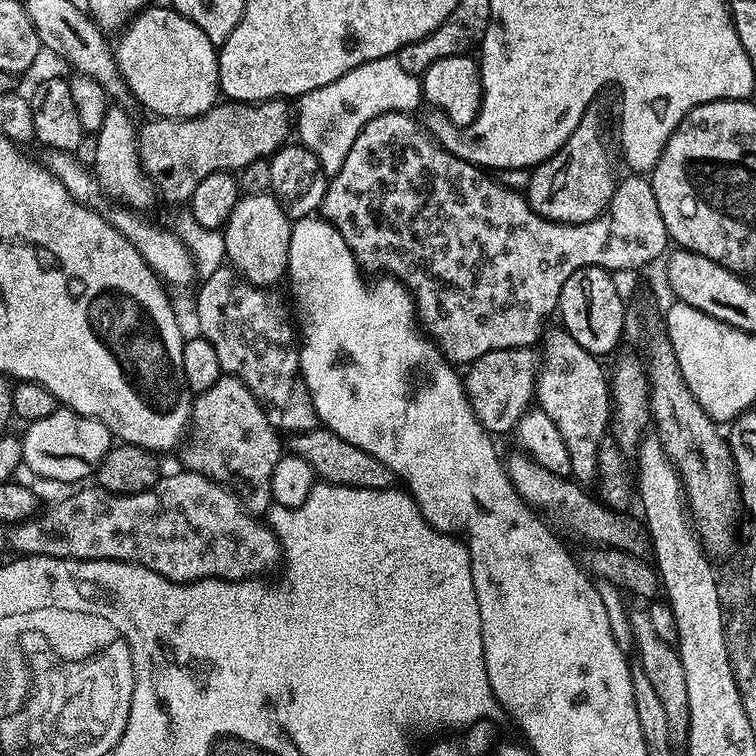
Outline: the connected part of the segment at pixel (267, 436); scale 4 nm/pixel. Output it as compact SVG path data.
M221 374L218 382L214 382L214 386L210 386L210 390L199 393L193 399L190 421L192 445L184 452L183 467L187 471L197 472L224 485L225 488L232 489L239 496L240 501L244 503L244 507L253 514L267 513L273 507L270 478L274 478L274 466L278 466L282 455L281 433L273 421L273 425L268 421L267 414L269 415L265 405L256 399L256 395L237 376Z

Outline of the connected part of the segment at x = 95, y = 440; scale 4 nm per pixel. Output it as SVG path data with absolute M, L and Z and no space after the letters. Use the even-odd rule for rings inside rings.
M63 406L57 407L56 412L50 414L50 418L38 418L38 422L28 424L25 429L25 432L22 432L24 441L23 467L29 468L34 475L41 476L44 480L61 480L64 484L72 484L75 480L84 480L87 476L89 479L100 465L101 458L114 444L113 434L105 424Z

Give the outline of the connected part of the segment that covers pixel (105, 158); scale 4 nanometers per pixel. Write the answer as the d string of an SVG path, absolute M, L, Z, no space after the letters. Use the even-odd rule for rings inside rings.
M109 106L106 110L106 118L102 118L102 126L95 135L98 140L98 156L94 171L101 187L129 207L148 210L144 208L151 206L152 199L157 199L158 193L140 165L140 155L136 146L138 128L135 123L132 125L131 114L124 108Z

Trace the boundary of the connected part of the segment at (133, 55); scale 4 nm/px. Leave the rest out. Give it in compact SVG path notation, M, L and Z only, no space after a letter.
M149 6L128 20L119 35L120 41L115 41L114 51L120 77L124 79L125 89L133 92L137 102L152 111L149 113L170 120L185 120L209 112L218 103L221 95L218 48L210 42L210 38L206 38L206 34L202 34L202 30L198 30L198 26L194 26L194 22L190 22L190 18L171 6Z

